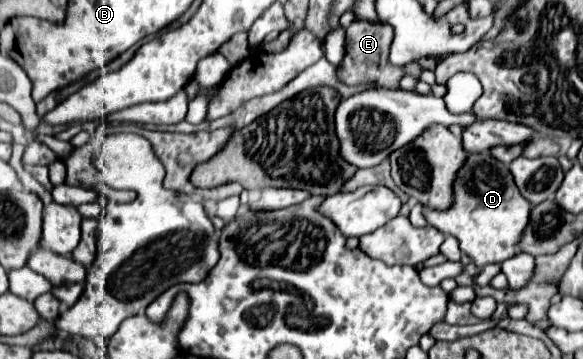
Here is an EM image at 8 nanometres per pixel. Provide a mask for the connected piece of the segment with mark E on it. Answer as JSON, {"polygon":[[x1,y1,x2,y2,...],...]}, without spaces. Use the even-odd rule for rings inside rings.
{"polygon":[[355,20,349,26,347,34,347,54,343,62,339,64,339,80,353,86,353,84,363,84,363,82,377,82,383,88,397,88,399,80,403,78,403,70,399,66,391,66,387,56,394,37,394,30,389,24,373,24,373,22,363,22]]}

